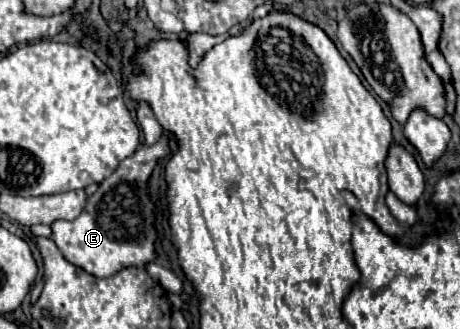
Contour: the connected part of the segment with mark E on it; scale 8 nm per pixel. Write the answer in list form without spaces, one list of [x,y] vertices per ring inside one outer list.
[[[163,133],[155,145],[141,145],[135,155],[123,159],[113,175],[99,183],[99,189],[87,199],[83,213],[75,221],[55,221],[51,239],[65,259],[93,277],[111,277],[125,267],[145,267],[157,259],[155,241],[155,203],[149,197],[149,179],[157,163],[171,153],[169,135]]]

